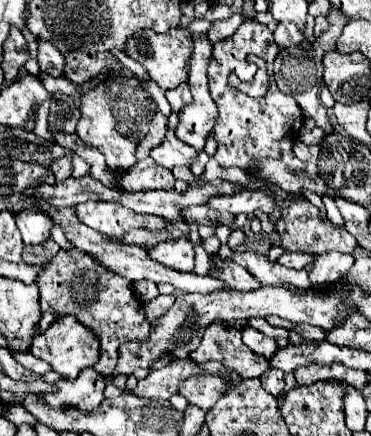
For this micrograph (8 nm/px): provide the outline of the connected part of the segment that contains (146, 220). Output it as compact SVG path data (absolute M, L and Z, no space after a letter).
M91 201L91 203L81 203L77 209L79 219L111 237L111 239L121 239L129 229L147 229L147 231L161 231L163 227L163 217L155 215L139 215L133 213L131 209L123 207L121 203L103 203L103 201Z

